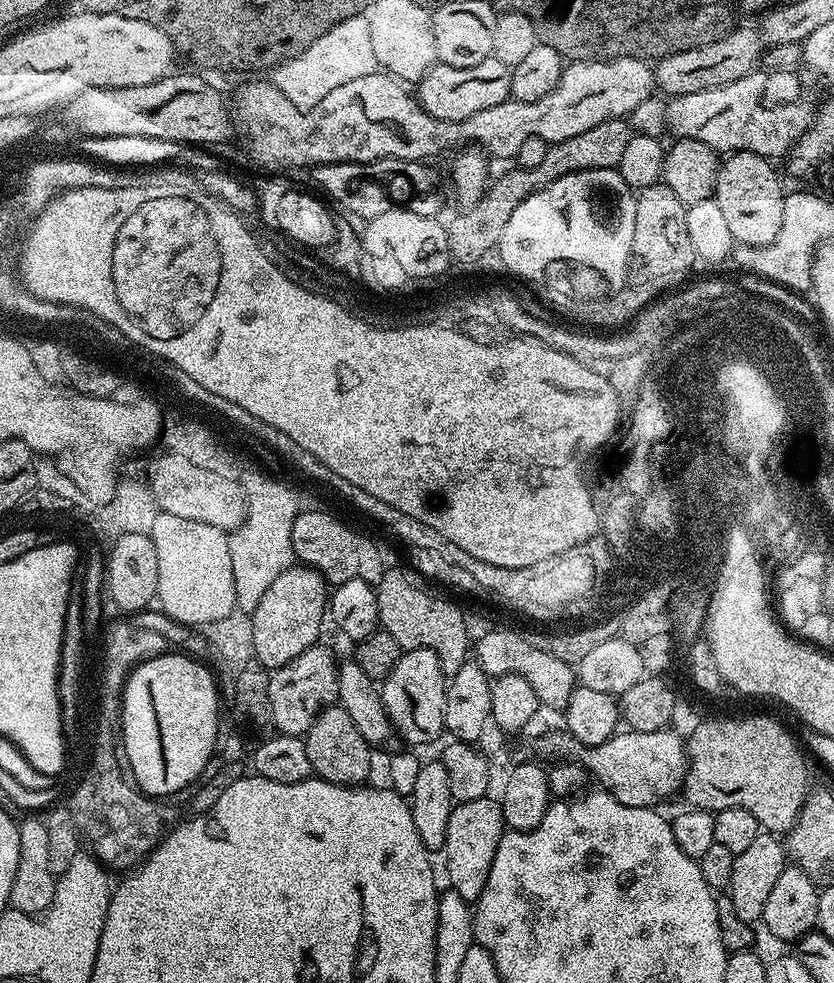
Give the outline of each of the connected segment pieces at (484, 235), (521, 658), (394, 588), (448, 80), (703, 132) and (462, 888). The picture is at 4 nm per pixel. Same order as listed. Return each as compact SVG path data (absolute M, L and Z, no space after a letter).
M627 119L607 120L583 134L575 135L574 138L566 138L564 143L551 145L546 158L542 158L538 166L533 168L512 166L509 172L502 173L497 180L495 177L485 188L479 202L467 205L463 209L464 213L453 224L447 225L448 243L452 245L453 252L456 252L456 256L461 260L470 260L474 264L482 261L483 256L491 248L493 251L499 245L502 230L506 227L506 222L510 222L510 214L514 214L516 207L521 202L526 202L530 194L571 172L591 168L619 168L622 153L626 150L626 142L630 142L633 134Z
M497 626L493 632L488 632L480 641L474 644L474 662L482 666L482 670L490 678L505 676L516 672L526 682L530 682L534 694L538 694L541 705L545 709L562 710L570 702L570 694L578 687L578 672L575 667L568 665L565 658L556 658L554 654L538 650L532 645L531 639L520 636L519 631L508 626Z
M385 567L380 583L376 588L376 597L378 598L378 614L380 615L380 628L398 642L401 650L410 648L425 648L434 650L438 654L438 662L442 662L442 670L445 677L452 677L462 670L462 666L469 663L470 660L470 640L468 644L468 624L464 621L464 612L452 600L447 600L444 596L439 596L436 592L428 589L429 581L413 570L411 567L392 568Z
M489 58L478 62L478 66L446 66L433 64L429 72L418 82L418 99L423 108L436 120L468 120L470 114L478 114L478 110L490 110L490 106L498 106L506 102L512 94L510 82L512 68Z
M754 70L722 86L673 96L667 101L667 127L673 137L706 142L717 154L753 152L769 158L787 157L806 134L817 109L804 97L799 78L795 72Z
M483 796L474 802L462 802L453 807L450 826L446 826L446 842L442 849L444 864L448 867L448 884L451 891L462 894L462 898L475 902L490 878L490 866L498 850L498 842L506 831L500 801Z

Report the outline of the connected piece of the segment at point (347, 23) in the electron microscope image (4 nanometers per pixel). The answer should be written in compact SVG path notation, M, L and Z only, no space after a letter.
M361 14L346 18L326 30L318 42L311 44L302 54L290 58L288 66L281 68L277 79L297 106L307 110L322 102L322 98L326 98L334 86L342 86L342 82L354 82L354 78L366 78L366 74L374 74L377 70L368 18Z

